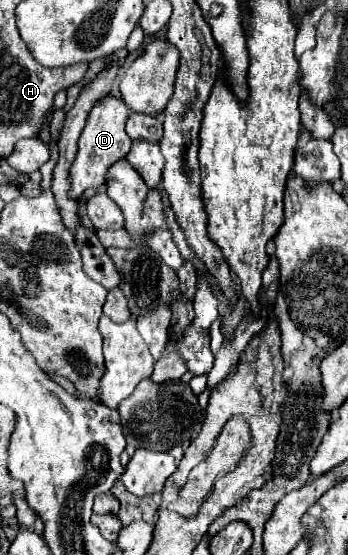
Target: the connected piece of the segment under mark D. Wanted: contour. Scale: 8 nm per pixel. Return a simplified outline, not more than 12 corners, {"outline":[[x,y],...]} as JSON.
{"outline":[[113,95],[89,113],[71,165],[71,197],[107,181],[131,149],[129,107]]}

